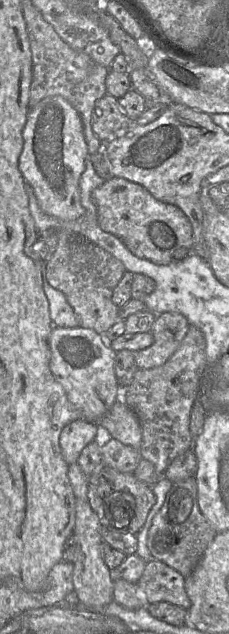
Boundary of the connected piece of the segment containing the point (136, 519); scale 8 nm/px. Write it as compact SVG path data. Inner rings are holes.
M102 461L102 465L99 465L88 478L88 501L104 528L121 529L122 526L127 527L130 533L137 534L143 527L148 513L155 503L155 496L152 487L138 480L133 473L119 472L105 465ZM124 494L133 497L133 505L123 497ZM120 505L122 509L127 509L126 516L116 514Z

